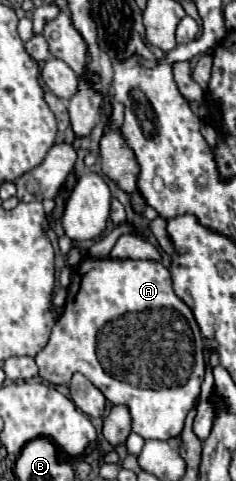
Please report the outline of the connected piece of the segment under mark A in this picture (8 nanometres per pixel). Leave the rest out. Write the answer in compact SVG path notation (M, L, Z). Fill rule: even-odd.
M85 256L77 268L77 278L67 290L63 312L59 314L49 342L35 356L39 376L53 386L69 384L75 372L81 372L113 406L127 406L133 420L133 432L145 440L171 440L183 430L185 416L201 392L205 376L203 338L193 312L179 300L171 286L169 270L157 260L117 260Z

